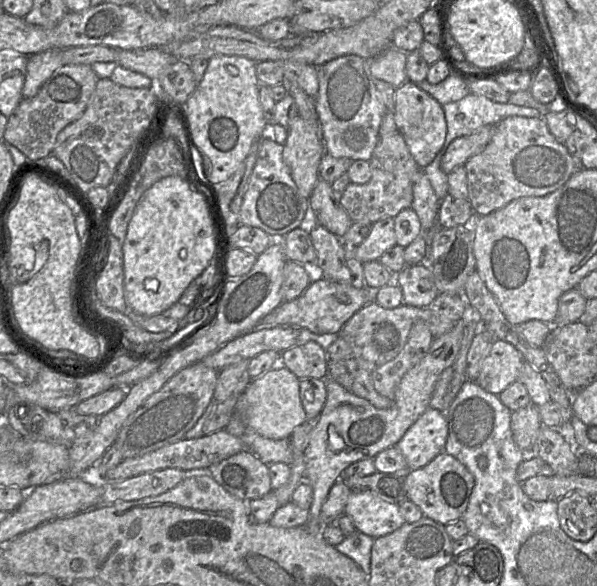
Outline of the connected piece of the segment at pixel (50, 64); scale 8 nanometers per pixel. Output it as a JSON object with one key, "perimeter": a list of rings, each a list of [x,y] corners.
{"perimeter":[[[49,49],[28,56],[26,76],[22,89],[23,99],[34,97],[51,75],[63,66],[63,49]]]}

